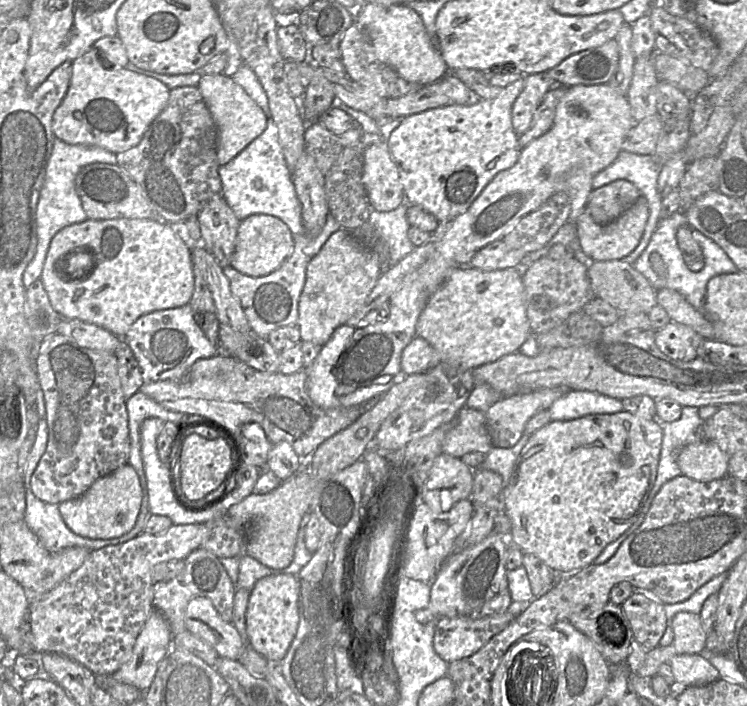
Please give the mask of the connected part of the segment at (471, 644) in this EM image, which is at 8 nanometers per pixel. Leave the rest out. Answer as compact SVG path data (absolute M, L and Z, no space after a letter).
M510 611L490 616L441 617L436 624L433 646L447 663L469 657L493 636L508 627L516 616Z

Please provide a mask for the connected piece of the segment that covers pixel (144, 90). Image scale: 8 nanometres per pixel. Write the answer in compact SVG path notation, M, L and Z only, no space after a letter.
M91 47L72 61L69 88L52 117L52 132L55 138L72 145L96 146L114 154L137 146L150 124L166 107L170 89L160 81L125 68L111 68L113 64Z

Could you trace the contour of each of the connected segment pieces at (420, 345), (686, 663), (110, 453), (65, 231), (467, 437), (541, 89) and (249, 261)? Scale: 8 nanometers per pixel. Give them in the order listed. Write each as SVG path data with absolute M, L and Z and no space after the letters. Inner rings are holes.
M416 336L403 350L401 372L404 376L423 373L440 364L440 356L422 337Z
M699 654L675 655L669 665L675 681L687 687L711 684L721 679L717 669Z
M57 333L41 343L35 369L44 394L48 441L32 475L31 489L41 501L60 505L81 496L96 480L128 463L127 399L114 353L80 347Z
M87 218L61 229L51 240L40 277L53 309L61 318L95 324L123 338L139 317L188 304L194 291L191 250L172 225L157 218Z
M467 406L462 407L445 436L442 453L462 458L470 452L488 454L492 448L485 413Z
M546 72L525 75L524 88L511 110L512 125L518 135L528 130L543 96L556 85Z
M251 215L240 221L230 266L247 276L266 276L283 264L292 253L293 247L293 234L282 220L272 215Z

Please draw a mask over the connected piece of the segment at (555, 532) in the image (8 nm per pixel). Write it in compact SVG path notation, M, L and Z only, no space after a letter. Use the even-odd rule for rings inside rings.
M625 410L613 414L590 414L567 421L551 421L530 435L526 445L515 461L509 481L503 490L504 513L511 521L509 542L517 546L523 553L531 553L540 558L557 575L565 576L581 570L590 564L612 542L617 540L637 519L649 510L649 495L656 481L660 452L662 448L662 423L654 419L638 417Z

